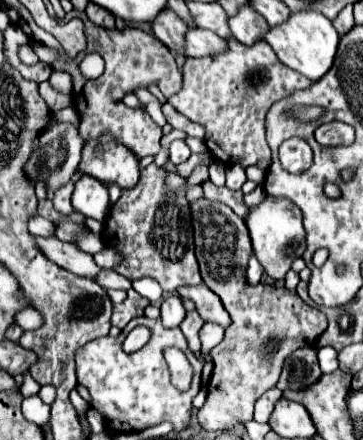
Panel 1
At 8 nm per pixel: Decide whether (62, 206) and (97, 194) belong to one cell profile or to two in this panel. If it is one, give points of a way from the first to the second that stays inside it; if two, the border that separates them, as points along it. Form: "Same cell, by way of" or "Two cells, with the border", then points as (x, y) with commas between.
Two cells, with the border (75, 211), (74, 206), (71, 202), (71, 196), (74, 190), (75, 182), (78, 181), (78, 179), (81, 177), (81, 174)

